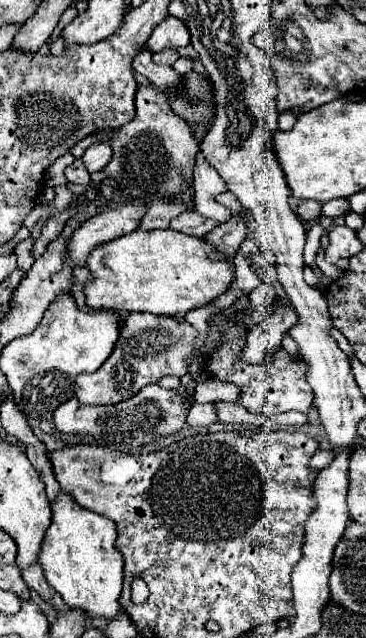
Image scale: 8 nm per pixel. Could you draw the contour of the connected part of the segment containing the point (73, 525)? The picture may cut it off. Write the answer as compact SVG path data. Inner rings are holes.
M63 492L57 496L57 502L51 506L51 510L53 510L51 526L45 532L45 538L41 542L41 554L39 554L39 564L45 572L47 582L53 586L55 592L61 594L63 602L69 608L81 610L89 618L113 620L113 618L121 616L125 612L123 604L119 602L121 592L123 592L123 554L115 546L115 540L117 540L115 522L111 522L109 518L105 518L97 512L91 512L83 506L77 506L77 502Z

